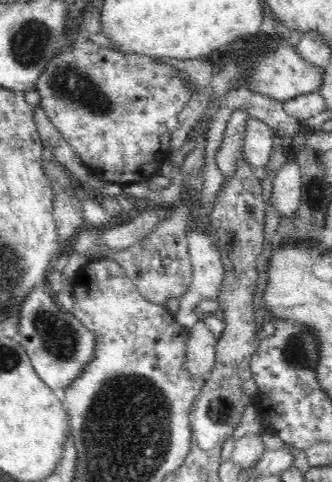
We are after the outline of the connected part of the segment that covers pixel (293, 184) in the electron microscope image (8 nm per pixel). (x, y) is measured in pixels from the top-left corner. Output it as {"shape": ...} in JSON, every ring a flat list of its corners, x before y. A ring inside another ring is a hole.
{"shape":[[292,154,277,172,273,182,270,202,282,220,293,218,301,204,301,173]]}

